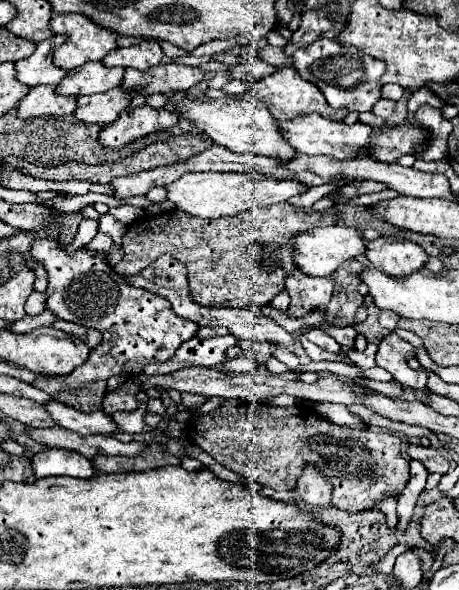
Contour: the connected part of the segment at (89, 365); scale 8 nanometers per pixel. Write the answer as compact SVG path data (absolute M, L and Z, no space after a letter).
M38 239L34 241L30 253L46 267L50 277L46 289L46 309L56 313L58 319L80 323L104 335L102 343L90 351L88 361L76 367L70 375L36 379L32 383L34 387L46 391L50 397L74 409L80 409L84 413L102 409L106 381L112 375L132 377L140 375L142 369L150 363L168 361L176 349L184 341L192 339L198 331L198 325L190 319L178 317L164 297L148 293L146 289L136 289L128 285L120 275L102 275L110 273L110 267L104 263L102 253L98 251L80 249L70 255L54 239Z

